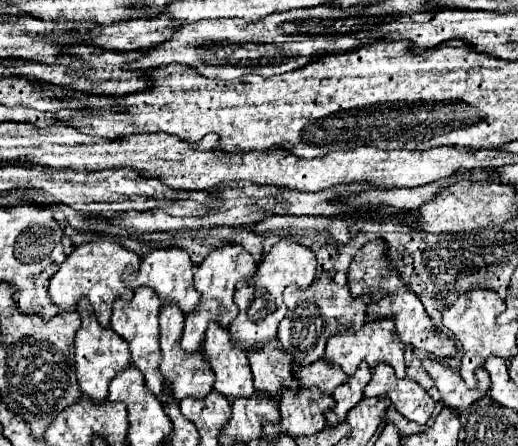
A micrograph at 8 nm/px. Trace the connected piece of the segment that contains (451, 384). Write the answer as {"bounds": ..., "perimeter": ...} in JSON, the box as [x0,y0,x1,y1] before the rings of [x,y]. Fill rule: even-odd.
{"bounds":[422,358,490,416],"perimeter":[[[426,358],[422,362],[422,366],[430,374],[430,378],[434,380],[444,404],[448,408],[452,408],[456,416],[460,416],[460,412],[468,410],[476,400],[480,400],[480,398],[484,398],[488,394],[490,376],[482,368],[476,372],[478,374],[478,388],[470,390],[470,388],[466,388],[464,380],[460,378],[460,374],[456,370],[448,368],[448,366],[444,366],[444,364],[436,362],[436,360],[430,360],[430,358]]]}

